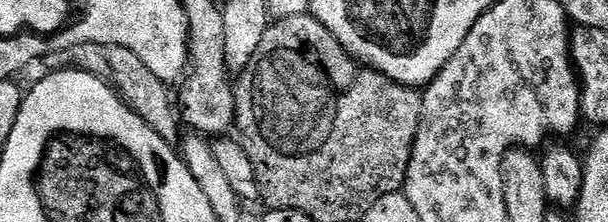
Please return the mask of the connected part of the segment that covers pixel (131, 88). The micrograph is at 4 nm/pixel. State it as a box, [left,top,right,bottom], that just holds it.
[35,44,179,144]

